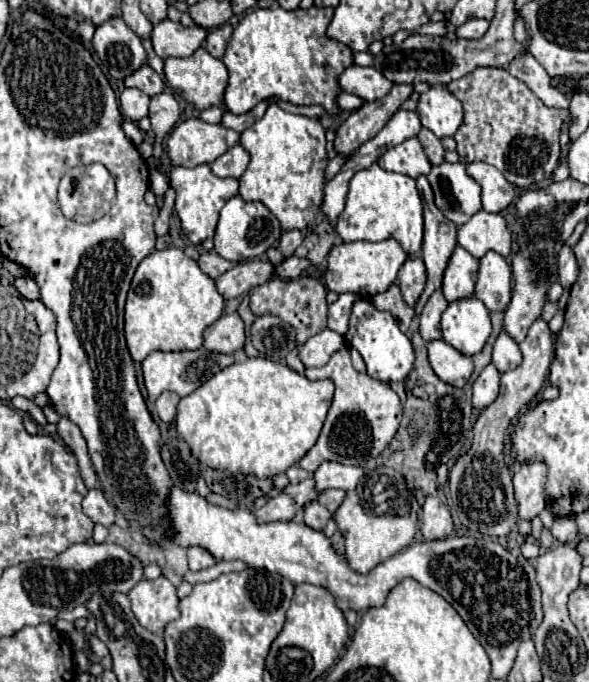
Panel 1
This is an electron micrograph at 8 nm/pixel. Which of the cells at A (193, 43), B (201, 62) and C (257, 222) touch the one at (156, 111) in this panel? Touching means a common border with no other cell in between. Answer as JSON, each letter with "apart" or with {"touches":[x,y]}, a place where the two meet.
{"A":"apart","B":{"touches":[174,93]},"C":"apart"}

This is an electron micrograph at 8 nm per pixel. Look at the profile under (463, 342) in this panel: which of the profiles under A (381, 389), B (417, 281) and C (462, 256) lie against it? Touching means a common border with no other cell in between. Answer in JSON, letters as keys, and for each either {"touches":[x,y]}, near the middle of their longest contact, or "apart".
{"A":"apart","B":"apart","C":{"touches":[460,297]}}

